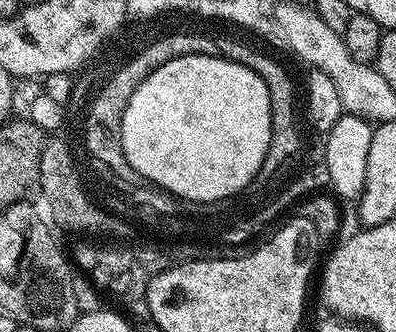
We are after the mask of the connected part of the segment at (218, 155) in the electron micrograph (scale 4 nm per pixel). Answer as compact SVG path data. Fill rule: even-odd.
M192 54L163 64L163 68L151 72L147 80L135 88L119 121L128 169L138 179L190 202L208 203L240 195L251 176L260 172L272 142L267 84L251 68L229 62L225 57Z

